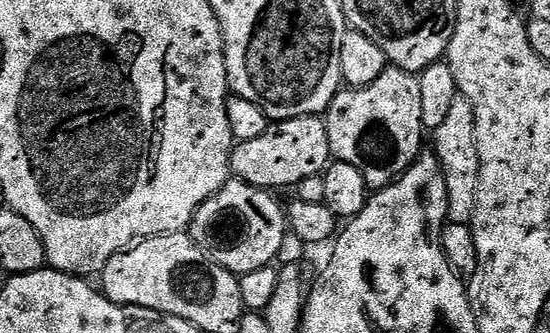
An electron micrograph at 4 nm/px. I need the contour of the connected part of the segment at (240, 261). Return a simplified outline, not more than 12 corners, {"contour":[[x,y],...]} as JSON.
{"contour":[[227,181],[190,238],[239,277],[271,266],[288,223],[269,190]]}

